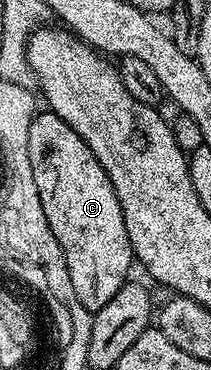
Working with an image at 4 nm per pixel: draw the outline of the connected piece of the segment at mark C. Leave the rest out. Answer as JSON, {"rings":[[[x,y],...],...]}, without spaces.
{"rings":[[[40,111],[30,123],[28,133],[28,154],[30,167],[34,171],[34,184],[38,187],[38,199],[42,199],[42,211],[46,211],[46,223],[50,223],[50,231],[54,231],[54,239],[64,252],[66,267],[70,271],[70,283],[74,287],[74,295],[82,307],[93,311],[106,307],[114,295],[129,280],[134,254],[132,244],[126,235],[126,223],[122,215],[122,207],[118,203],[118,195],[94,151],[62,120],[57,113]]]}

